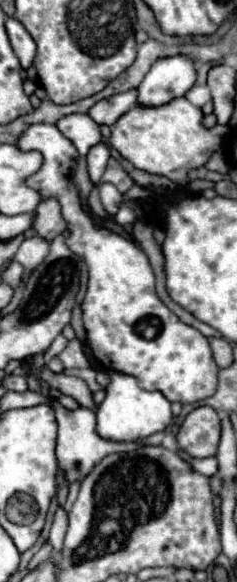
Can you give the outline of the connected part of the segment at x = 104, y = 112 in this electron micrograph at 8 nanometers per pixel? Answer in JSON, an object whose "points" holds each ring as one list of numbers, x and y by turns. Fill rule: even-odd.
{"points":[[129,89,125,93,97,101,89,109,89,117,97,125,113,125,117,121,117,117,121,117,121,113,129,111,135,103,137,103,137,89]]}

